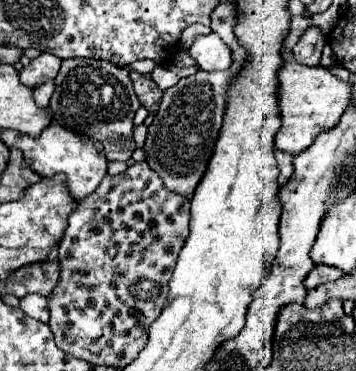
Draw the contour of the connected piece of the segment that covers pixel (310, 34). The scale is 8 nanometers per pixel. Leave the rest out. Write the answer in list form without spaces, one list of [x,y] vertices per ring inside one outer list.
[[[309,28],[301,36],[301,40],[293,46],[291,52],[293,52],[295,62],[305,64],[305,66],[317,66],[321,60],[323,46],[325,46],[325,36],[317,28]]]

